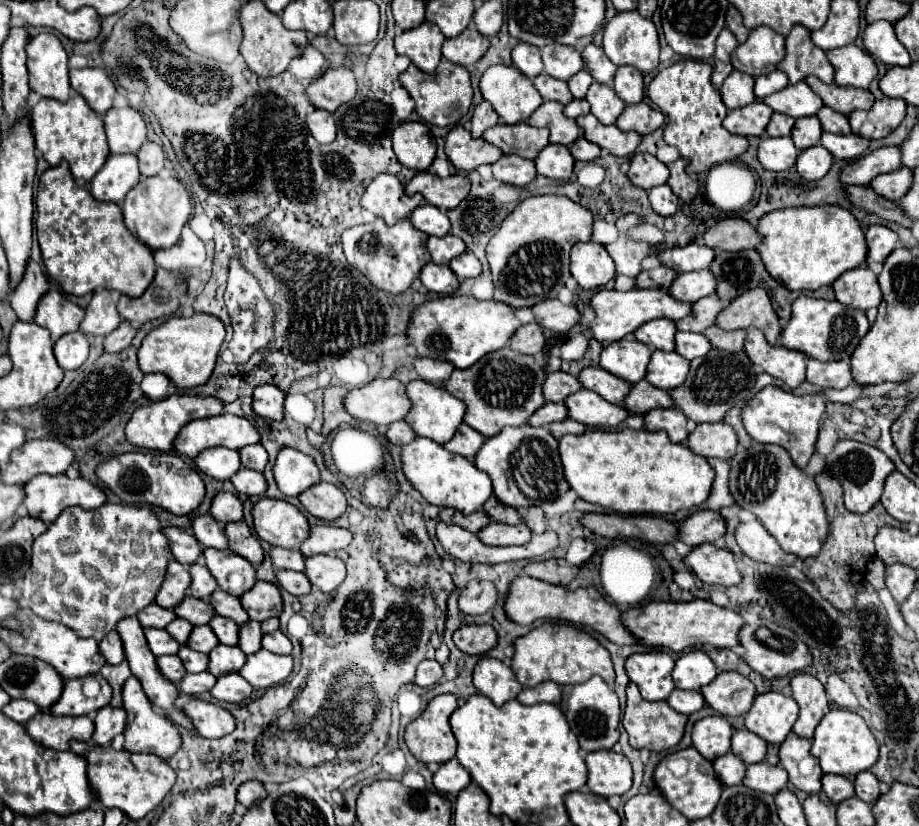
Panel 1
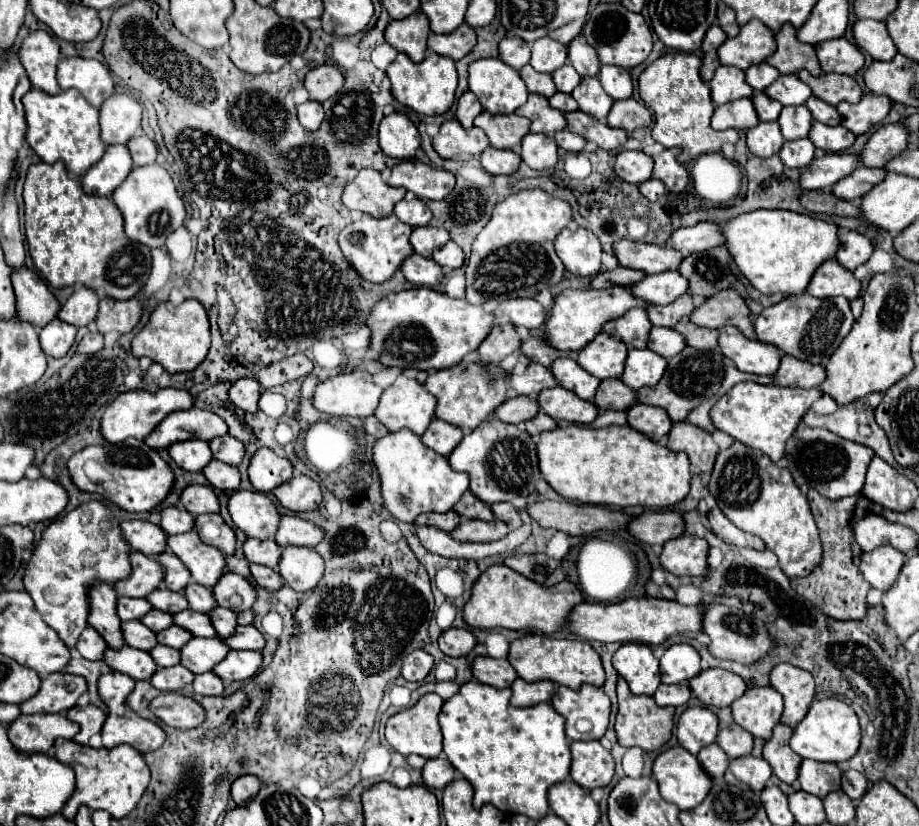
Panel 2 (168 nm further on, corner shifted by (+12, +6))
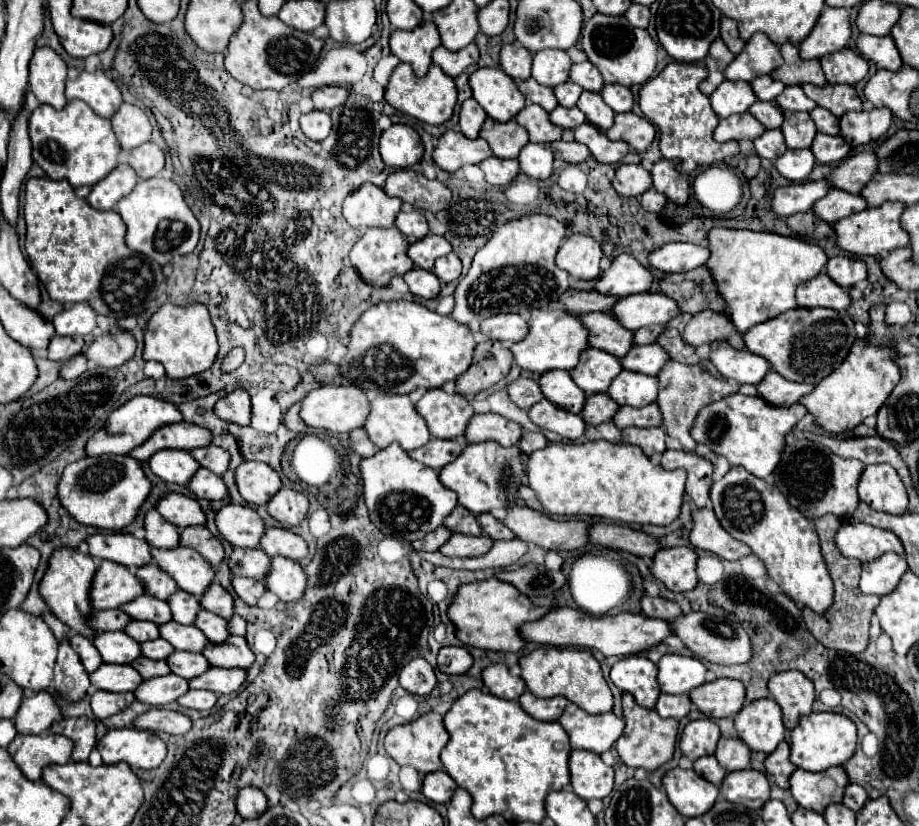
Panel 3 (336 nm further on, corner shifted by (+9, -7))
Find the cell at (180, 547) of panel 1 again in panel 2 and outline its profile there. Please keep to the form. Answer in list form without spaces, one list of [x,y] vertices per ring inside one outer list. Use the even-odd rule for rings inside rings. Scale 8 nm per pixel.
[[[125,520],[121,530],[133,550],[145,552],[147,556],[159,556],[167,550],[167,534],[157,524],[145,520]]]

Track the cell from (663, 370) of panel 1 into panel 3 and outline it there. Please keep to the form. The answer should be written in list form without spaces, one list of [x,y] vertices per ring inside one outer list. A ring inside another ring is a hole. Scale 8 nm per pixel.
[[[622,371],[608,387],[608,397],[616,401],[620,407],[646,407],[656,401],[658,395],[658,379],[642,373]]]

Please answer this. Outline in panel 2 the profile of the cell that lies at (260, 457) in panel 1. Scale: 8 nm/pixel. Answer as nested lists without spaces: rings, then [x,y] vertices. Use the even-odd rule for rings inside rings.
[[[225,434],[221,438],[215,438],[209,442],[211,450],[213,450],[213,456],[215,460],[221,460],[221,462],[227,462],[231,466],[239,466],[239,462],[243,460],[245,456],[245,446],[231,434]]]

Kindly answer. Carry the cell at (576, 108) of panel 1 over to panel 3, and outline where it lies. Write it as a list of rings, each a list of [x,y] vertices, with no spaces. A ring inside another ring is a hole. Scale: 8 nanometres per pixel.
[[[558,105],[558,107],[550,113],[550,121],[552,121],[554,125],[562,127],[562,129],[574,129],[574,127],[582,125],[582,123],[586,121],[586,117],[584,117],[584,113],[582,113],[578,107],[566,109],[566,107],[560,107],[560,105]]]

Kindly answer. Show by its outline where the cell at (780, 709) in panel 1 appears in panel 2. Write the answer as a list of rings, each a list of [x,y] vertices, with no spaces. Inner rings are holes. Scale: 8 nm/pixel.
[[[771,686],[749,688],[733,706],[735,722],[751,736],[769,740],[783,712],[783,698]]]

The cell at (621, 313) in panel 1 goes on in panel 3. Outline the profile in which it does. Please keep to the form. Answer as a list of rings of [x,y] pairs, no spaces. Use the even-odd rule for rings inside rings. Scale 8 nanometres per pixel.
[[[557,300],[550,301],[548,305],[542,305],[539,308],[530,313],[528,335],[520,343],[510,345],[510,351],[514,355],[514,363],[526,371],[532,371],[532,373],[546,373],[552,369],[564,369],[564,371],[574,369],[580,353],[588,347],[586,327],[580,323],[580,317],[566,313]]]

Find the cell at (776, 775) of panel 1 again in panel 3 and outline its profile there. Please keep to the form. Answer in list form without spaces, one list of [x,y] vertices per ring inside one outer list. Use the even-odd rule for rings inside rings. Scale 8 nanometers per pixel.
[[[754,769],[732,771],[724,777],[720,794],[727,801],[748,803],[748,809],[758,810],[770,799],[770,781],[768,775],[762,771]]]

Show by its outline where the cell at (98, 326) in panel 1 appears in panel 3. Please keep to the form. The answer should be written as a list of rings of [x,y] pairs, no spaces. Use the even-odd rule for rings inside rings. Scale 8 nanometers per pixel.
[[[74,303],[54,315],[52,325],[58,335],[88,335],[96,327],[96,313],[88,303]]]

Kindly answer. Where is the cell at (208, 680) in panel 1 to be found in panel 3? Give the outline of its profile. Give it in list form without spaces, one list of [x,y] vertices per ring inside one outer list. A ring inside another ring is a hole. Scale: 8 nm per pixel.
[[[170,673],[164,677],[152,677],[142,681],[142,687],[138,687],[138,691],[134,691],[136,699],[146,703],[146,705],[166,705],[176,701],[180,695],[184,695],[188,691],[188,681]]]

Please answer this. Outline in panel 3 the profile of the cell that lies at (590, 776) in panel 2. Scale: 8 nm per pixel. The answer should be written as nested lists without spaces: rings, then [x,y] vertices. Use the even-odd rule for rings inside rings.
[[[592,751],[570,753],[570,783],[582,799],[604,799],[614,787],[614,769],[608,767],[600,755]]]

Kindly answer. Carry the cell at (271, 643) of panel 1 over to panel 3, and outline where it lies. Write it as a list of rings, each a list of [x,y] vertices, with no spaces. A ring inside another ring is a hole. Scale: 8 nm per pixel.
[[[230,635],[226,643],[206,643],[202,655],[212,667],[226,667],[226,669],[248,669],[254,663],[254,653],[250,651],[244,637]]]

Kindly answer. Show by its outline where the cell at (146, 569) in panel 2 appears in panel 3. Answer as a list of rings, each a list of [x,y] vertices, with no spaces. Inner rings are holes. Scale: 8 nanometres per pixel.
[[[100,561],[94,575],[94,587],[90,589],[90,603],[94,603],[94,609],[116,609],[142,593],[142,583],[128,567],[112,561]]]

